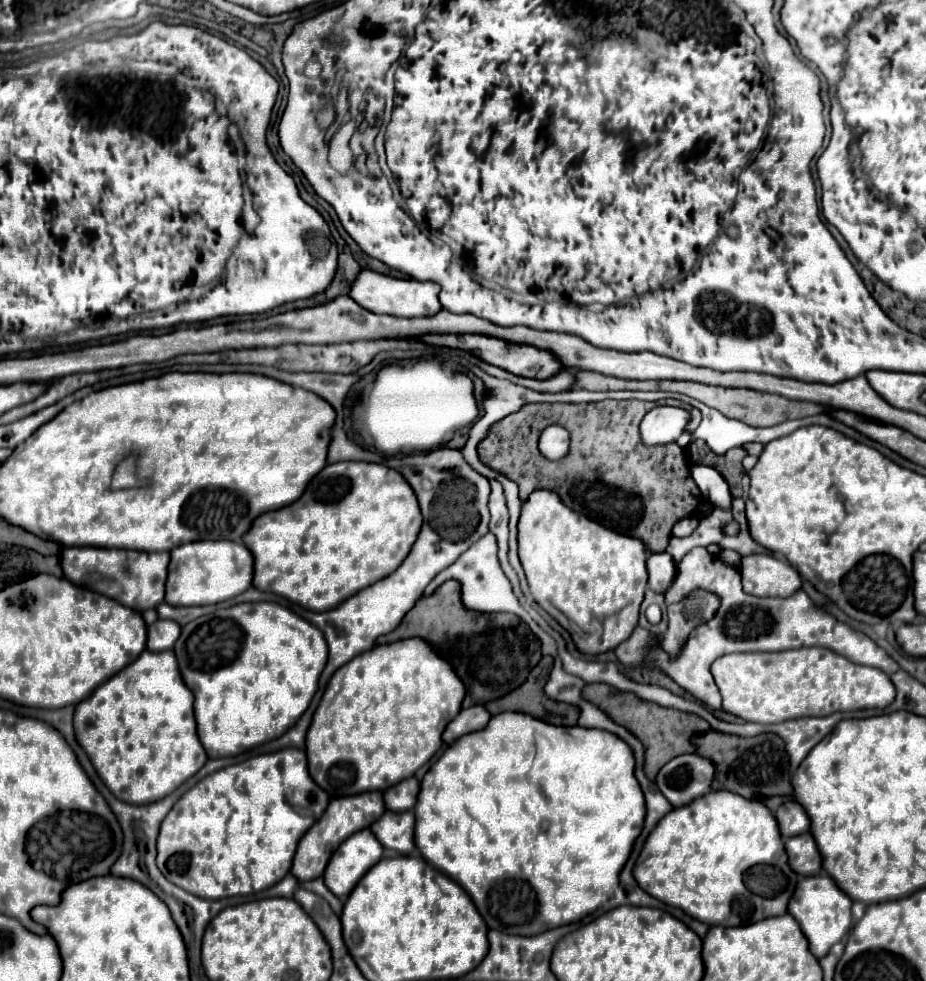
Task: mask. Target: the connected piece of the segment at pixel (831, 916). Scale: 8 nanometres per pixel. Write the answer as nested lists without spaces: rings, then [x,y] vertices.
[[[822,874],[822,876],[808,876],[798,880],[796,892],[788,904],[788,912],[796,918],[802,932],[806,934],[810,942],[810,952],[816,958],[822,958],[828,954],[828,950],[840,942],[852,928],[852,900],[848,894],[844,894],[836,882]]]

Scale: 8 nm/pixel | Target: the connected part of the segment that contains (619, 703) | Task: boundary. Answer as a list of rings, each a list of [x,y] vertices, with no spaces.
[[[586,684],[582,690],[582,696],[596,704],[600,710],[604,710],[614,722],[626,726],[630,732],[634,732],[646,746],[646,774],[650,780],[656,778],[656,772],[660,772],[660,768],[680,756],[680,754],[692,754],[696,752],[696,746],[692,744],[692,734],[696,732],[704,732],[710,728],[708,722],[704,722],[700,716],[696,714],[686,714],[674,708],[664,708],[660,704],[648,702],[648,700],[640,700],[636,694],[628,694],[628,692],[620,692],[616,688],[612,688],[610,684]]]

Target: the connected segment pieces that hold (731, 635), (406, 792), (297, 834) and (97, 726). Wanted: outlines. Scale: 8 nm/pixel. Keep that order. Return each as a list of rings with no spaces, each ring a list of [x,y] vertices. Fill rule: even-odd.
[[[694,548],[678,562],[676,580],[664,594],[666,604],[676,604],[698,588],[714,592],[720,598],[720,608],[712,620],[696,626],[688,634],[688,640],[676,658],[657,646],[657,640],[650,631],[637,626],[632,636],[616,648],[618,660],[626,666],[642,666],[648,662],[649,666],[664,670],[686,692],[716,710],[720,710],[720,692],[710,674],[710,664],[730,652],[778,652],[804,646],[822,646],[838,652],[840,656],[846,656],[856,664],[880,668],[886,674],[892,674],[900,668],[872,638],[836,620],[822,608],[816,608],[804,590],[796,590],[788,598],[758,598],[746,594],[740,584],[738,568],[722,562],[718,556],[712,556],[706,548]]]
[[[412,776],[408,780],[402,780],[400,784],[394,784],[384,792],[386,808],[392,812],[406,812],[412,810],[416,804],[416,796],[420,792],[420,782]]]
[[[284,748],[232,764],[200,780],[168,812],[158,836],[158,868],[172,884],[200,898],[220,900],[256,894],[274,886],[290,872],[296,844],[304,832],[320,820],[328,802],[328,792],[322,792],[312,776],[308,776],[308,760],[300,748]]]
[[[144,650],[138,660],[122,668],[116,676],[98,686],[86,700],[76,706],[74,730],[80,746],[86,750],[98,776],[114,792],[116,798],[128,804],[150,804],[184,784],[208,760],[204,746],[196,734],[192,690],[180,680],[176,654]]]

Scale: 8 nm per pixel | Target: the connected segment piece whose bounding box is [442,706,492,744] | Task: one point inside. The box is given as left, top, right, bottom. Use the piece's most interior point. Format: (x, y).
(472, 719)

